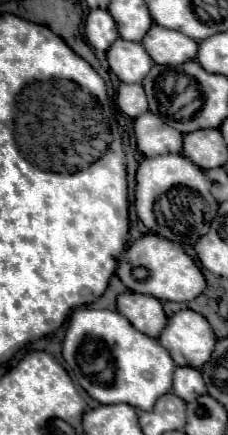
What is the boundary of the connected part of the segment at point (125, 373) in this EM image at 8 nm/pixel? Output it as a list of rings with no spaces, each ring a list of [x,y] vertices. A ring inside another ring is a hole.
[[[75,309],[63,339],[63,359],[73,369],[79,385],[99,403],[129,403],[137,409],[151,411],[155,401],[171,391],[171,379],[175,371],[175,361],[167,349],[159,345],[157,339],[139,333],[119,311],[109,309]]]

